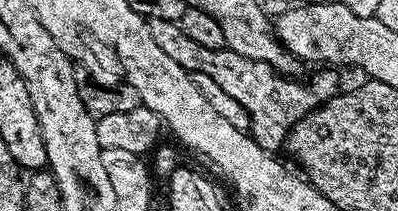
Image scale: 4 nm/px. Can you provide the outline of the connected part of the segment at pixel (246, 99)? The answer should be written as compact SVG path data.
M152 18L149 20L152 42L172 58L185 72L191 74L208 74L216 86L221 86L240 106L248 117L248 132L255 142L268 153L277 153L285 145L290 131L304 119L309 112L321 108L327 104L333 96L339 95L337 71L322 70L310 80L310 85L305 88L300 81L294 80L293 75L279 74L275 69L261 64L250 58L244 58L244 54L236 54L231 48L220 50L207 50L199 46L184 30L180 30L178 22L164 22L164 18Z

